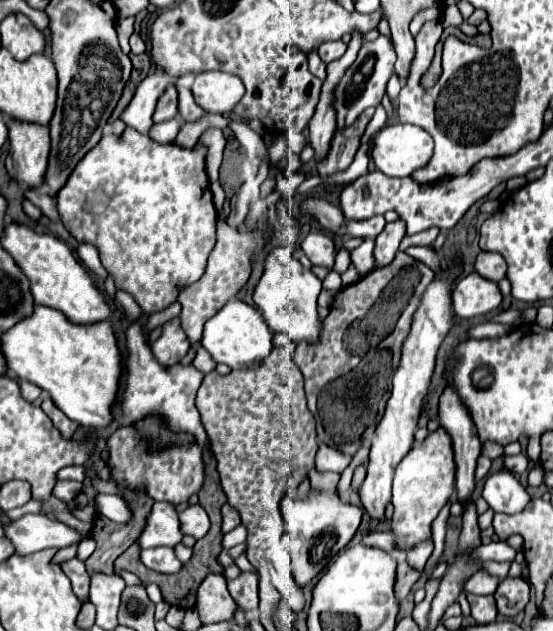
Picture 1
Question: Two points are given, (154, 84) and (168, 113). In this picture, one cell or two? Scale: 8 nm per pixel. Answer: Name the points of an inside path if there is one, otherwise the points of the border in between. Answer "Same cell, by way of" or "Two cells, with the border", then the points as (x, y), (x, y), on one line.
Two cells, with the border (154, 124), (152, 116), (155, 112), (157, 101), (159, 100), (159, 97), (161, 97), (162, 92), (165, 92), (165, 89), (169, 85), (174, 84)

